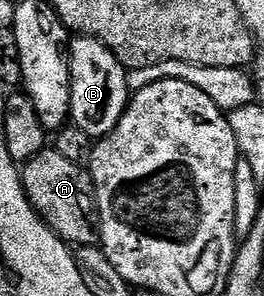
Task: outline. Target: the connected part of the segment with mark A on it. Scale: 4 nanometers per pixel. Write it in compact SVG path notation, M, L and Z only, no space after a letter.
M46 148L35 158L22 165L21 184L28 200L46 225L58 237L76 247L92 243L89 230L89 212L97 206L97 191L94 190L93 176L84 165L68 161L55 148Z

